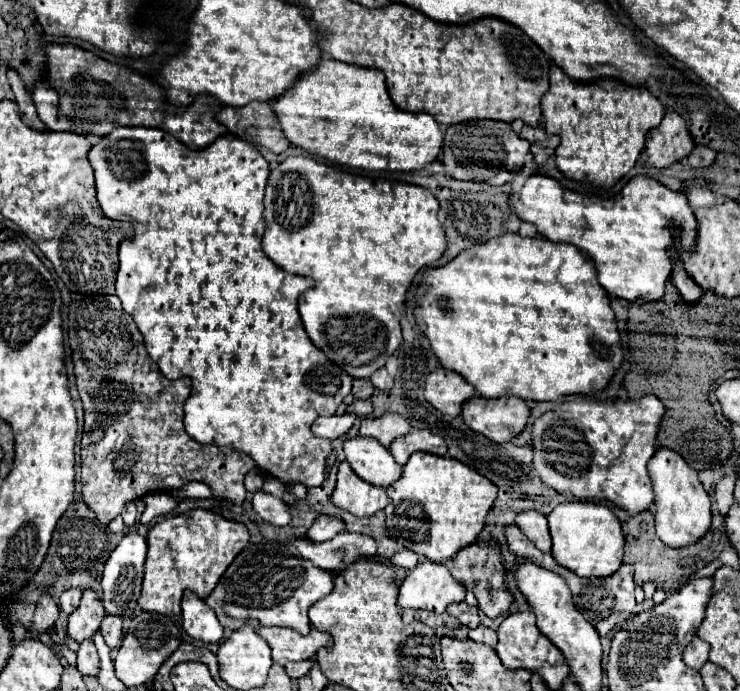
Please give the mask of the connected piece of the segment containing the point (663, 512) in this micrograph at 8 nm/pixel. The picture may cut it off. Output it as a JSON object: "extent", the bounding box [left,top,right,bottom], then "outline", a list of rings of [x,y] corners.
{"extent":[648,448,710,546],"outline":[[[658,448],[648,462],[648,474],[652,478],[656,494],[656,534],[658,538],[672,546],[688,546],[694,540],[702,538],[710,528],[710,496],[698,480],[698,472],[688,466],[688,462],[670,448]]]}

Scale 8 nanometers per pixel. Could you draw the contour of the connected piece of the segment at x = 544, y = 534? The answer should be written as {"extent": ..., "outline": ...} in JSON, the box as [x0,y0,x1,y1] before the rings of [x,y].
{"extent":[516,510,552,552],"outline":[[[526,510],[516,518],[516,526],[528,536],[528,540],[542,552],[552,550],[552,540],[550,540],[550,530],[548,530],[548,520],[542,512],[538,510]]]}

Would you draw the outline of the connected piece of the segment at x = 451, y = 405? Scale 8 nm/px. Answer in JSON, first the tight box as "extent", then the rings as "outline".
{"extent":[424,368,476,416],"outline":[[[446,368],[432,370],[424,384],[426,400],[448,416],[458,416],[462,404],[474,394],[476,390],[458,372]]]}

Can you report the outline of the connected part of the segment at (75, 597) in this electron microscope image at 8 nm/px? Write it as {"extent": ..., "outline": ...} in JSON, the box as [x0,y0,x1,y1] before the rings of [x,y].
{"extent":[60,588,82,614],"outline":[[[70,588],[70,590],[66,590],[62,596],[60,596],[60,608],[66,612],[66,614],[72,614],[76,608],[78,608],[78,604],[80,604],[80,596],[82,596],[82,590],[80,588]]]}

